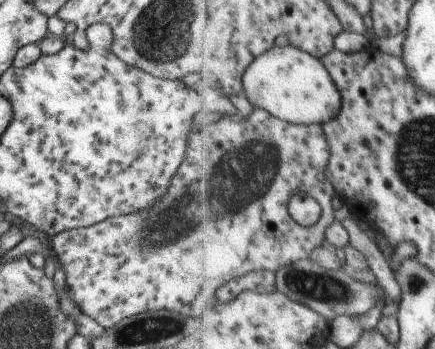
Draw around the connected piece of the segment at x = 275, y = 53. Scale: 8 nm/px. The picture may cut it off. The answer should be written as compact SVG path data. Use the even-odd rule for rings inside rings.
M275 46L247 69L245 93L254 108L264 108L272 115L293 124L327 124L343 112L344 97L328 65L320 57L298 46Z

